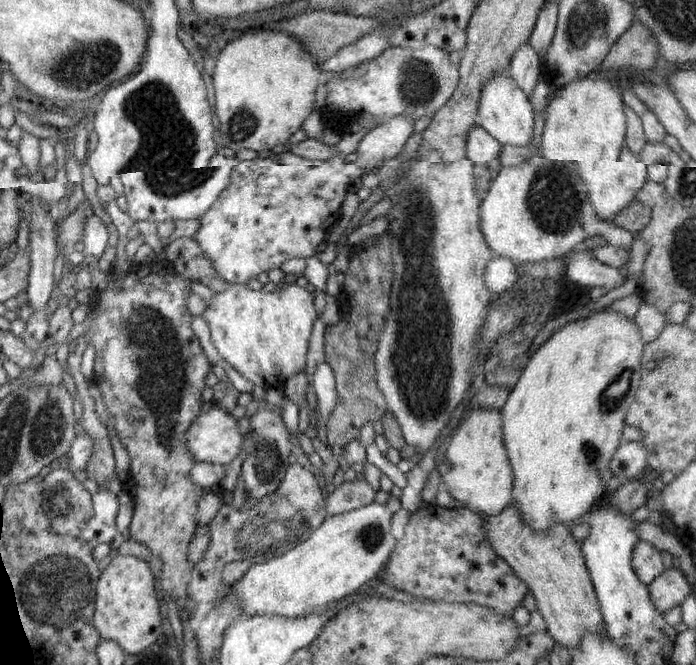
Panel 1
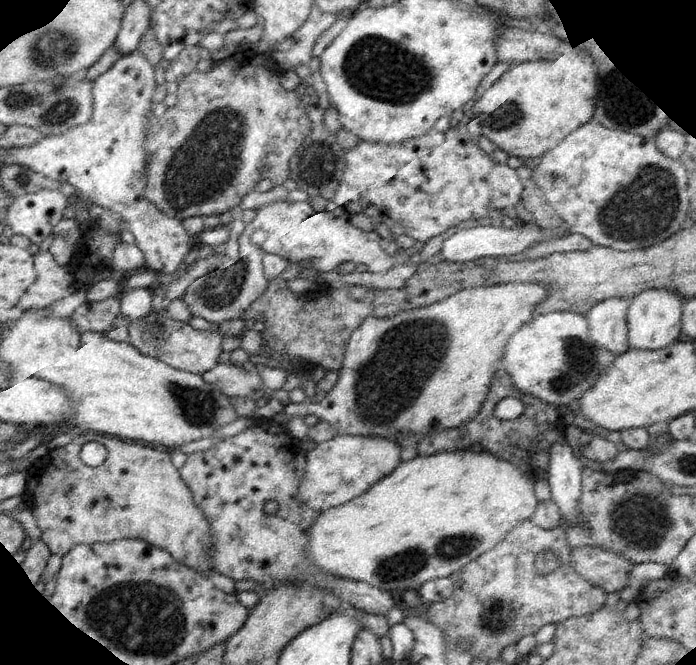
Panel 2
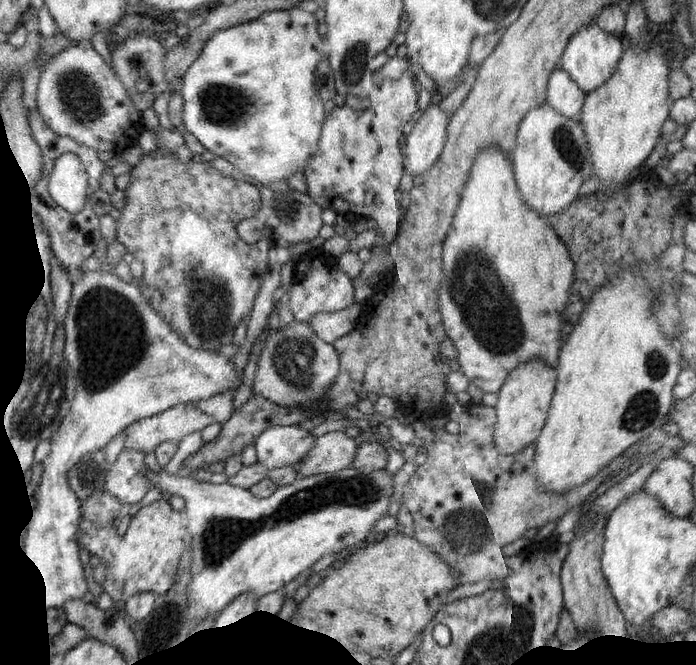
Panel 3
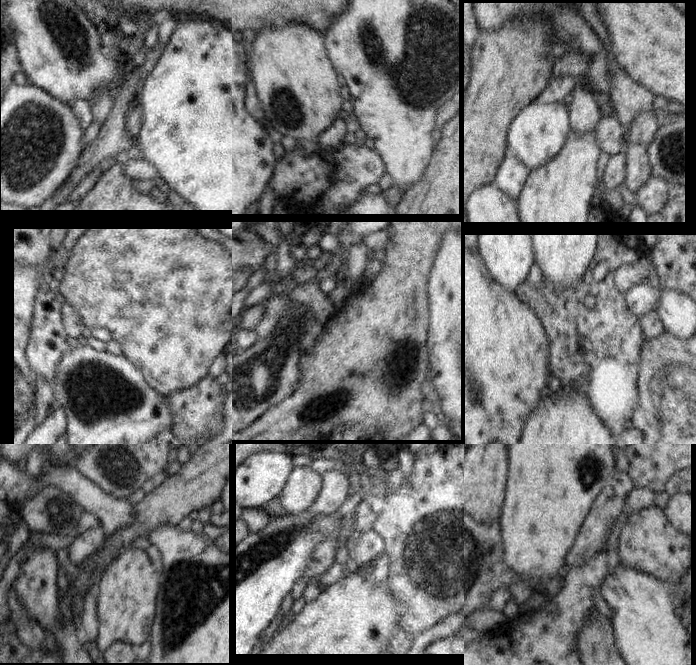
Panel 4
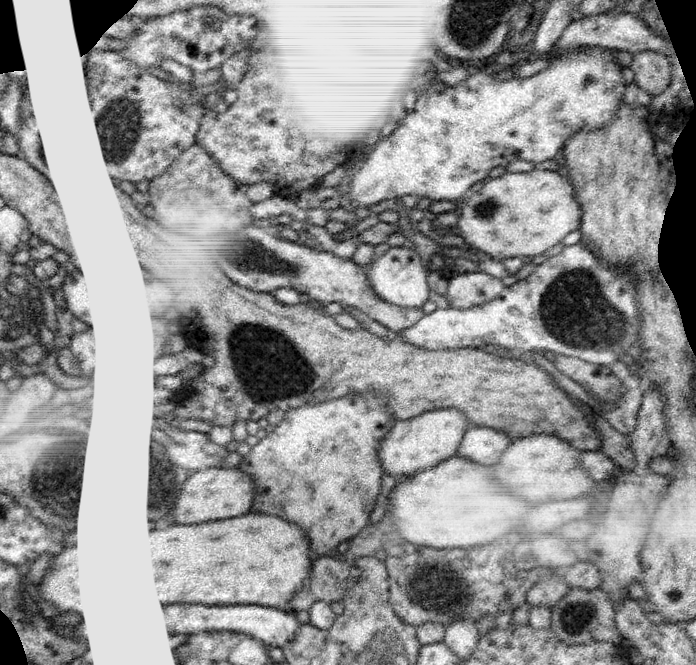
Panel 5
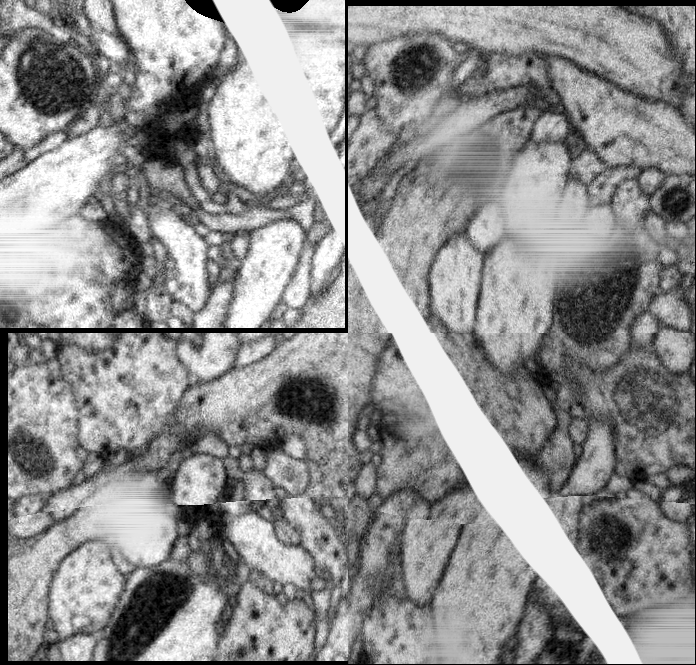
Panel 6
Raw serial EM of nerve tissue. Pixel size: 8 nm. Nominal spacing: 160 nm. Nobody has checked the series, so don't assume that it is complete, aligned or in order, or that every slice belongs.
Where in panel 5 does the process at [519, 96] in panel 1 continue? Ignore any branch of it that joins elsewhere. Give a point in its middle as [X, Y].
[541, 469]

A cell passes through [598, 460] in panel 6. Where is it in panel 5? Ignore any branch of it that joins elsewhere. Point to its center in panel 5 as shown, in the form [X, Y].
[273, 628]

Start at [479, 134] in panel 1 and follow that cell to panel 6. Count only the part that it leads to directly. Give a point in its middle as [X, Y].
[486, 230]

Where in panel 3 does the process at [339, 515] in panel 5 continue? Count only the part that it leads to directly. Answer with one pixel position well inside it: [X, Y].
[506, 277]

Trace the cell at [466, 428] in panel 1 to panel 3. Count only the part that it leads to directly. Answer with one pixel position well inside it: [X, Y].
[524, 401]

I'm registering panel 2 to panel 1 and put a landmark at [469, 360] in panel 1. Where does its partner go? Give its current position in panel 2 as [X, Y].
[437, 394]

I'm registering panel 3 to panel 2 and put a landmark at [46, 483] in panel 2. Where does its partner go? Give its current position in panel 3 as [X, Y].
[341, 627]

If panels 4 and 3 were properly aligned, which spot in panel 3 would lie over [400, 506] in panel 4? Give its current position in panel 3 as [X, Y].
[428, 489]

